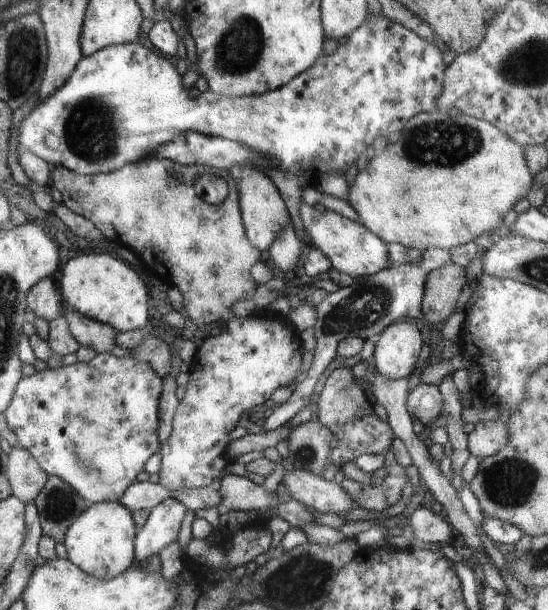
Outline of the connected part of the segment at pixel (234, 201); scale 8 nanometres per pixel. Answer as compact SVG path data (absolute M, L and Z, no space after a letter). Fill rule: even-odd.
M148 158L148 162L140 160L128 170L122 168L108 174L78 175L63 166L56 166L52 168L49 185L55 185L62 195L61 204L72 212L118 230L102 232L108 240L118 242L120 234L122 244L148 258L146 262L152 268L164 266L164 270L170 270L164 278L182 292L183 314L199 328L215 325L219 320L226 322L234 316L235 302L254 296L258 285L252 280L251 268L260 261L261 251L252 246L247 237L239 185L229 170L211 170L200 165L184 166L170 160L160 162L160 158ZM196 170L224 178L229 186L229 196L224 202L208 206L208 202L192 190L192 172Z

